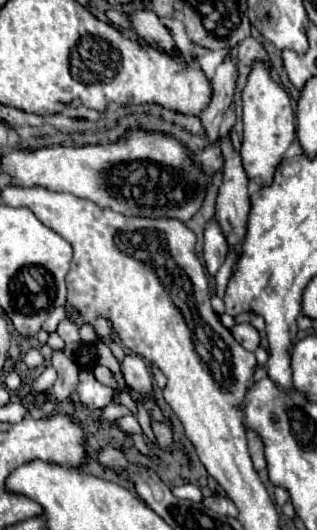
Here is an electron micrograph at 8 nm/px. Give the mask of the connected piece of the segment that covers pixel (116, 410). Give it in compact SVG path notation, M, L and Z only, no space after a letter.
M108 404L106 408L104 408L104 418L106 420L116 420L116 418L122 418L122 416L132 416L132 412L126 408L126 406L122 406L122 404Z

